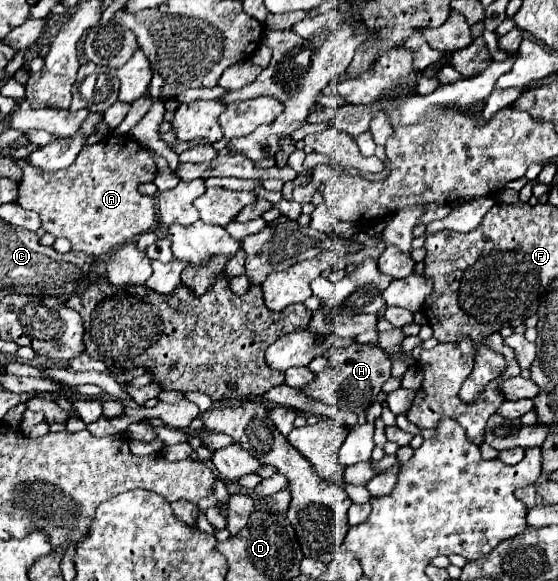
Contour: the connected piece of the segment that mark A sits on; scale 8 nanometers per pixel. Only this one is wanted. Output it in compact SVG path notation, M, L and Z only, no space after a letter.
M128 134L110 136L92 146L84 146L70 168L54 174L42 174L36 168L30 170L30 164L24 160L16 164L24 172L18 188L18 204L38 212L42 228L56 238L68 238L72 250L100 258L136 240L154 224L156 198L142 196L136 190L138 184L150 182L156 176L152 150L142 148L136 140L128 138Z

